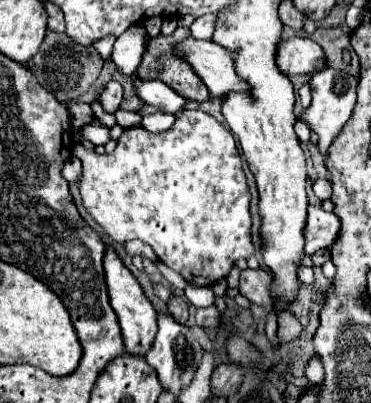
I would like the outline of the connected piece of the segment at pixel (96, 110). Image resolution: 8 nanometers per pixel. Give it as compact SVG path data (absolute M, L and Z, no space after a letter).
M95 100L90 105L93 110L94 116L100 121L103 126L112 128L114 125L117 124L114 115L106 113L102 109L99 101Z

